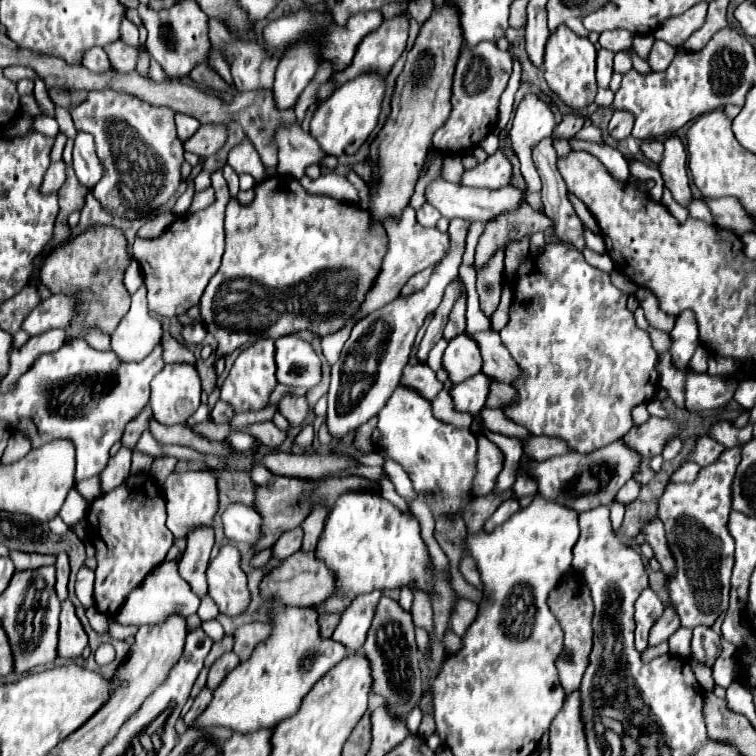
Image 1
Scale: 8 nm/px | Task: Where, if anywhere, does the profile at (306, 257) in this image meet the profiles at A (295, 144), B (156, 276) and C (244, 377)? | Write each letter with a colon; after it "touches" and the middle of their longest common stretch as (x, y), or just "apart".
A: touches (288, 175)
B: touches (223, 252)
C: touches (260, 339)

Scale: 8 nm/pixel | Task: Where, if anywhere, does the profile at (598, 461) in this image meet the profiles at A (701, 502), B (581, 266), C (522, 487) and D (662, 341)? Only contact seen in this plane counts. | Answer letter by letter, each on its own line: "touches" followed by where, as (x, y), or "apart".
A: apart
B: touches (595, 450)
C: touches (533, 479)
D: apart

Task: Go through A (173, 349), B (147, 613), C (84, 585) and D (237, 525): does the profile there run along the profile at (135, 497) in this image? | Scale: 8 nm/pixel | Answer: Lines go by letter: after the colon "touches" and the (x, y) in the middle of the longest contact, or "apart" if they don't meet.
A: apart
B: touches (139, 586)
C: touches (92, 589)
D: apart

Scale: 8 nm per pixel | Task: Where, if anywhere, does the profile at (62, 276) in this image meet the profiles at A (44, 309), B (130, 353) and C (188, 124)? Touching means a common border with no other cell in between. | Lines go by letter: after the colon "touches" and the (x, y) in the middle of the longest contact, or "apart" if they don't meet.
A: touches (77, 305)
B: touches (123, 316)
C: apart

